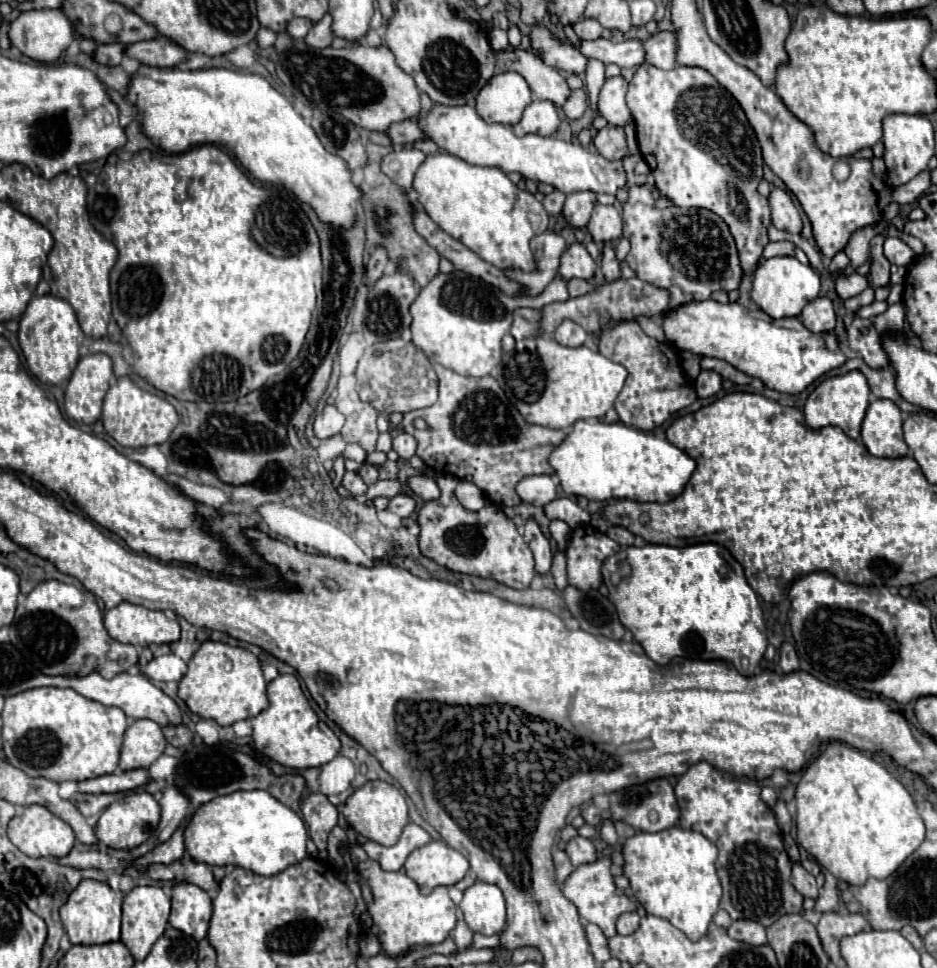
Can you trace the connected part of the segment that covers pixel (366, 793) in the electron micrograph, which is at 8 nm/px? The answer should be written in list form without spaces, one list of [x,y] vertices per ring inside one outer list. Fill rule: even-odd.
[[[370,781],[364,787],[356,789],[348,797],[342,813],[348,821],[348,825],[356,833],[360,833],[366,839],[376,841],[380,845],[394,845],[402,833],[402,827],[406,827],[406,823],[410,823],[408,805],[406,805],[404,795],[394,785],[390,785],[386,781]]]

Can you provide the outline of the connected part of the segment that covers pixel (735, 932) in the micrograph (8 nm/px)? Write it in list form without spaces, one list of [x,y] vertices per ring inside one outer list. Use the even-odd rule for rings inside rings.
[[[738,919],[728,927],[728,935],[748,945],[766,945],[766,929],[750,919]]]

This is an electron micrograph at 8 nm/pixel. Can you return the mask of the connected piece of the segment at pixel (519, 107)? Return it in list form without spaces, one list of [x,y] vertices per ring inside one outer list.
[[[508,71],[494,75],[476,97],[476,113],[486,123],[516,125],[524,107],[532,101],[532,91],[522,75]]]

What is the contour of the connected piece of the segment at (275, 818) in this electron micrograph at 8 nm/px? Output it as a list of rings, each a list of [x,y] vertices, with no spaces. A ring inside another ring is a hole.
[[[234,791],[198,807],[184,829],[186,853],[206,865],[238,865],[270,877],[306,857],[306,825],[268,791]]]

